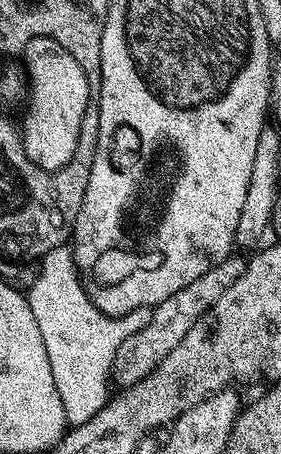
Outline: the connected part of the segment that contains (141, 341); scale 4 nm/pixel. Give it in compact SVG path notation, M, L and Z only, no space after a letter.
M227 258L207 273L203 273L203 277L195 277L195 281L191 281L191 285L179 289L179 293L171 293L171 297L167 297L167 301L152 308L149 311L147 325L143 325L143 329L139 329L139 333L127 337L127 341L123 341L123 345L119 345L119 349L115 353L112 378L115 380L116 386L121 389L134 387L139 381L146 379L157 368L157 364L161 363L175 349L175 345L179 345L179 341L183 341L183 336L191 330L191 325L195 325L195 321L199 321L199 317L208 315L209 310L215 305L215 301L219 301L219 297L223 297L223 293L243 273L245 265L244 258Z

